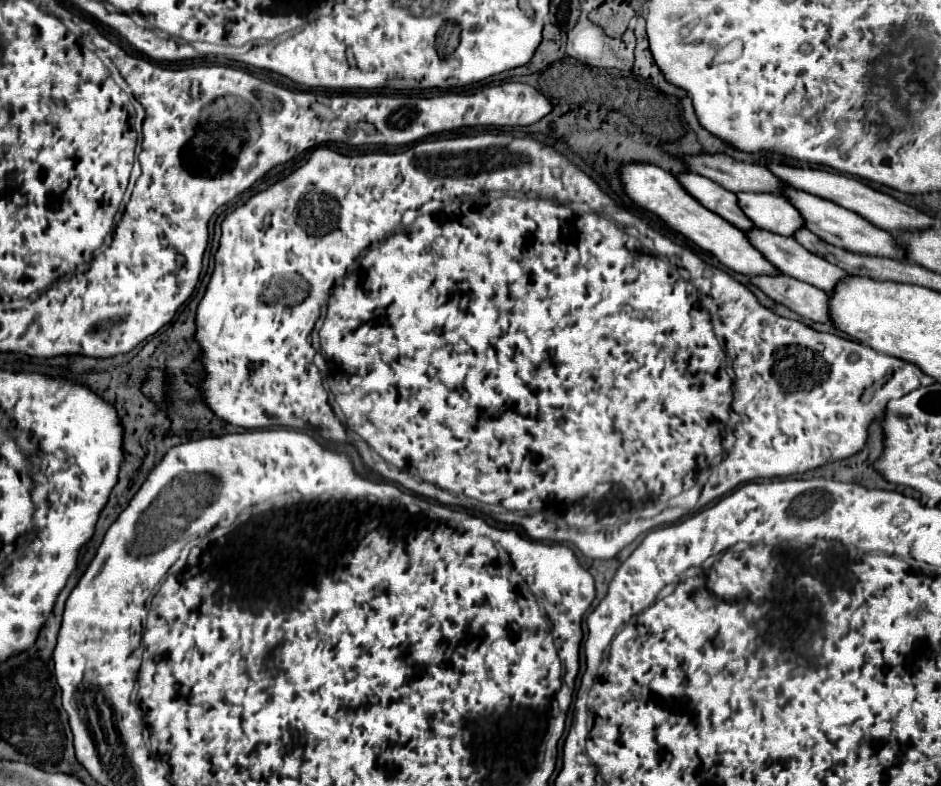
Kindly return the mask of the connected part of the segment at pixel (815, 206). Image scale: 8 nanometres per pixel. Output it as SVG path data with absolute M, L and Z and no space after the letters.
M782 187L780 195L796 207L796 211L804 219L804 227L810 229L820 239L824 239L826 243L832 243L836 247L846 247L848 251L854 251L854 253L870 253L870 255L878 255L878 257L904 259L904 253L898 247L898 243L894 241L894 237L888 231L868 223L860 215L856 215L852 211L846 211L844 207L838 207L838 205L826 201L826 199L820 199L816 195L810 195L806 191L798 191L798 189L792 189L792 187Z

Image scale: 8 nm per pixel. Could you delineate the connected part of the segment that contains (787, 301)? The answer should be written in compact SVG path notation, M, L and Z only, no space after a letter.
M764 275L764 277L750 277L750 283L756 285L760 291L764 291L772 301L786 305L794 313L818 321L828 323L828 295L808 283L802 283L798 279L792 279L788 275Z

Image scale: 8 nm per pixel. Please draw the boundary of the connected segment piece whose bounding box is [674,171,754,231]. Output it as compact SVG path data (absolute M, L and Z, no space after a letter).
M678 173L674 175L676 181L682 185L682 189L692 195L702 207L706 207L708 211L724 217L728 223L732 223L734 227L746 231L752 229L754 225L750 223L750 219L746 219L746 215L738 209L738 199L734 193L730 193L728 189L722 189L718 183L696 175L696 173Z

